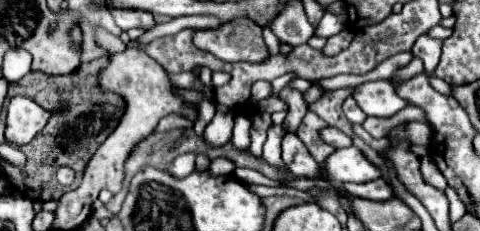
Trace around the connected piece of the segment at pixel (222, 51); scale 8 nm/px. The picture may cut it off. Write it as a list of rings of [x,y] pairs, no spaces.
[[[236,20],[232,24],[220,26],[216,30],[196,30],[194,32],[194,44],[210,54],[214,54],[216,58],[220,58],[222,62],[264,62],[264,58],[270,56],[264,40],[262,40],[262,28],[256,26],[252,20]]]

